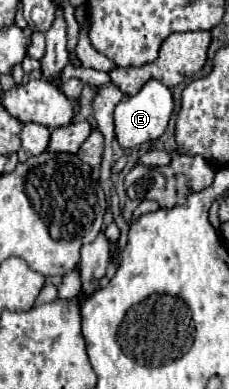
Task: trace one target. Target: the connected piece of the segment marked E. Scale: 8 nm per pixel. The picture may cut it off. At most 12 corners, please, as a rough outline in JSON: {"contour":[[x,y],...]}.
{"contour":[[151,79],[115,107],[115,135],[131,149],[167,129],[175,101]]}

